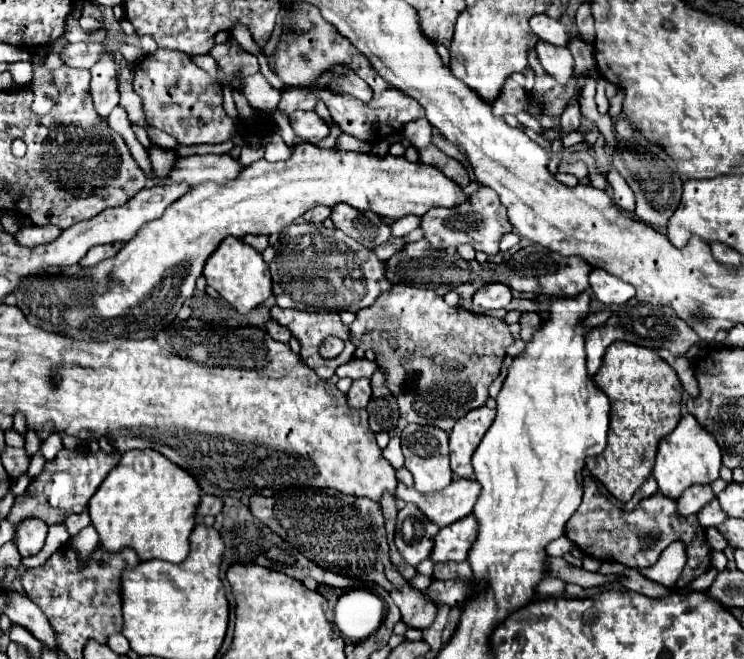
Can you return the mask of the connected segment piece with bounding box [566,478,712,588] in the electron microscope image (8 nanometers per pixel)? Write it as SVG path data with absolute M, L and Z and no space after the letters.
M586 478L584 482L584 498L576 514L568 520L566 526L566 538L572 540L584 554L594 556L596 560L614 560L624 566L638 566L638 568L650 568L658 562L660 552L674 540L682 540L686 544L688 562L682 570L682 576L678 578L676 586L684 588L704 572L712 568L710 552L704 538L704 528L696 522L690 522L690 518L684 518L678 512L678 504L672 498L664 498L664 494L656 492L654 496L642 500L630 514L624 514L622 508L614 506L600 490L598 486Z

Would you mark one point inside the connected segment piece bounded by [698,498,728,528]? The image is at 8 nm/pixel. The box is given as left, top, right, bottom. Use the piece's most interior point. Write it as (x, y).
(712, 515)

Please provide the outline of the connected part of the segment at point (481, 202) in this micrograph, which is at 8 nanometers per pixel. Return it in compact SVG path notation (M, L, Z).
M480 188L476 190L470 200L464 206L456 208L432 208L422 216L420 230L424 232L424 238L432 248L450 248L460 244L472 244L476 250L482 250L486 254L498 254L498 244L504 232L512 230L506 208L500 204L500 198L494 190Z

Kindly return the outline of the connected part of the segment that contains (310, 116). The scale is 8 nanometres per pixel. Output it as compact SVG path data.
M292 112L290 126L302 140L320 140L330 132L324 120L316 112Z

